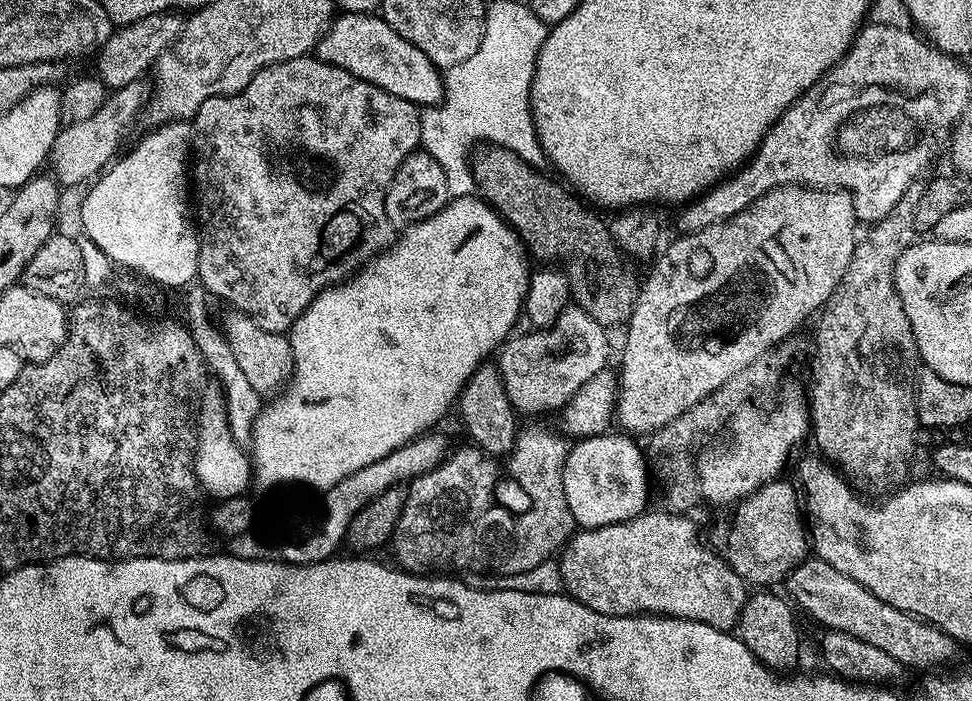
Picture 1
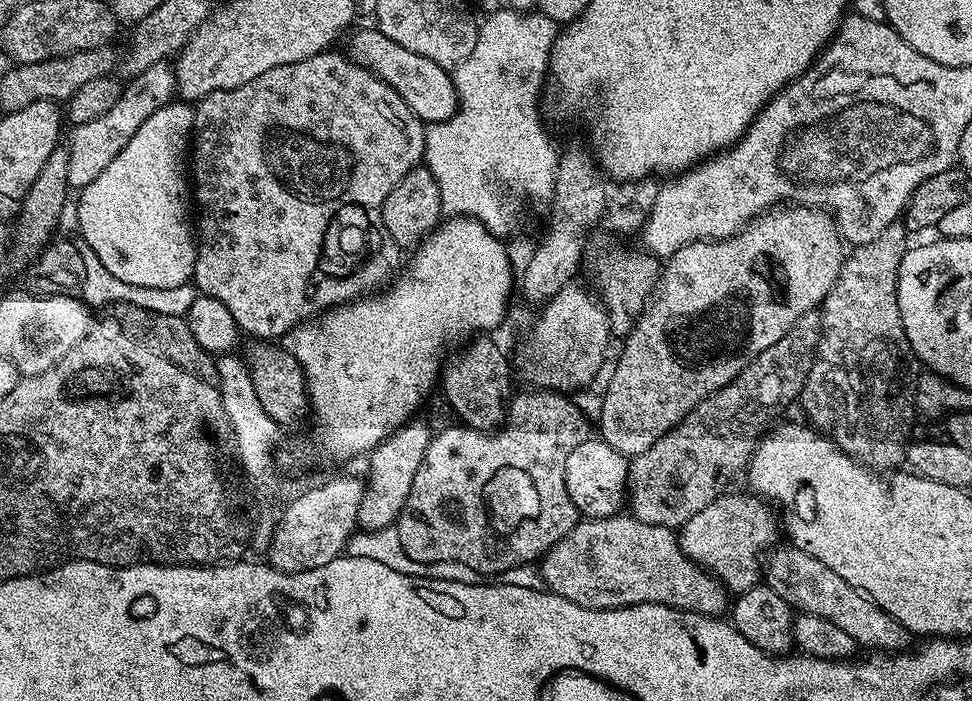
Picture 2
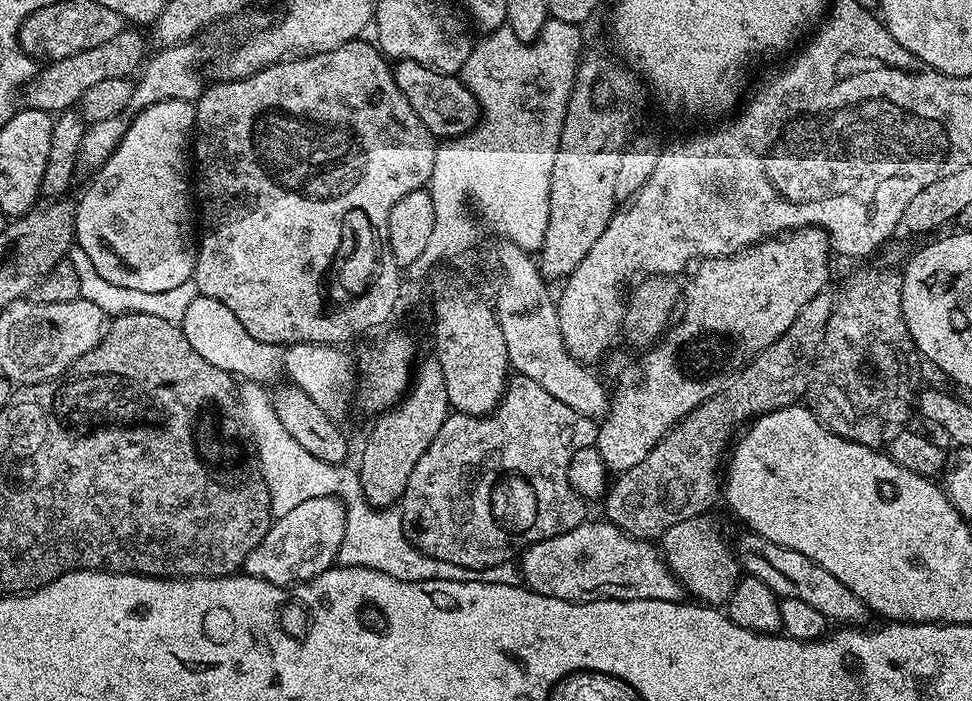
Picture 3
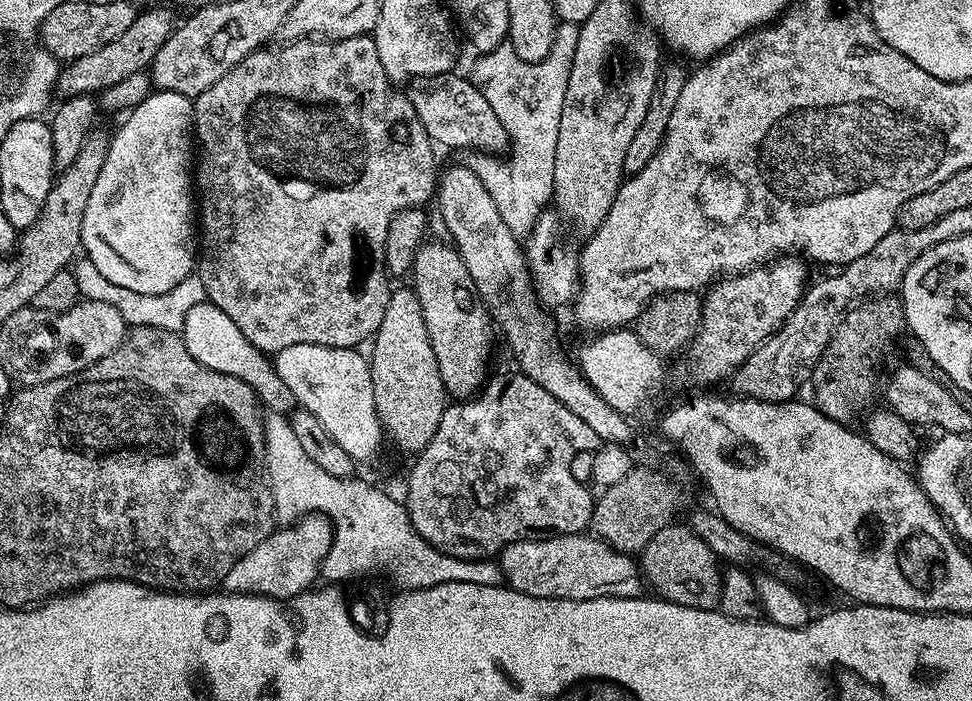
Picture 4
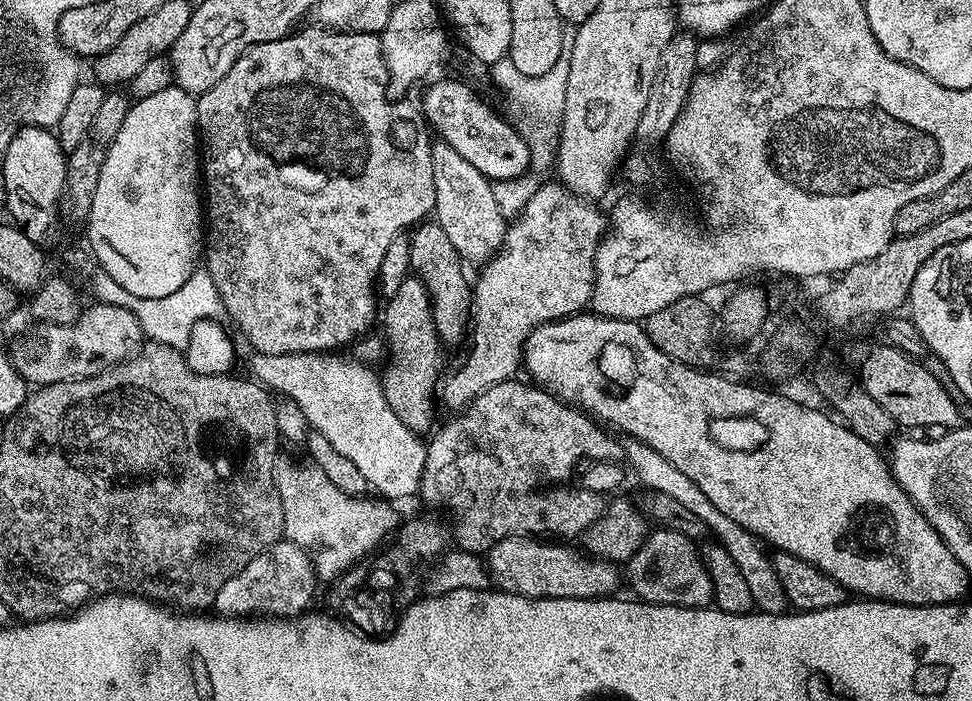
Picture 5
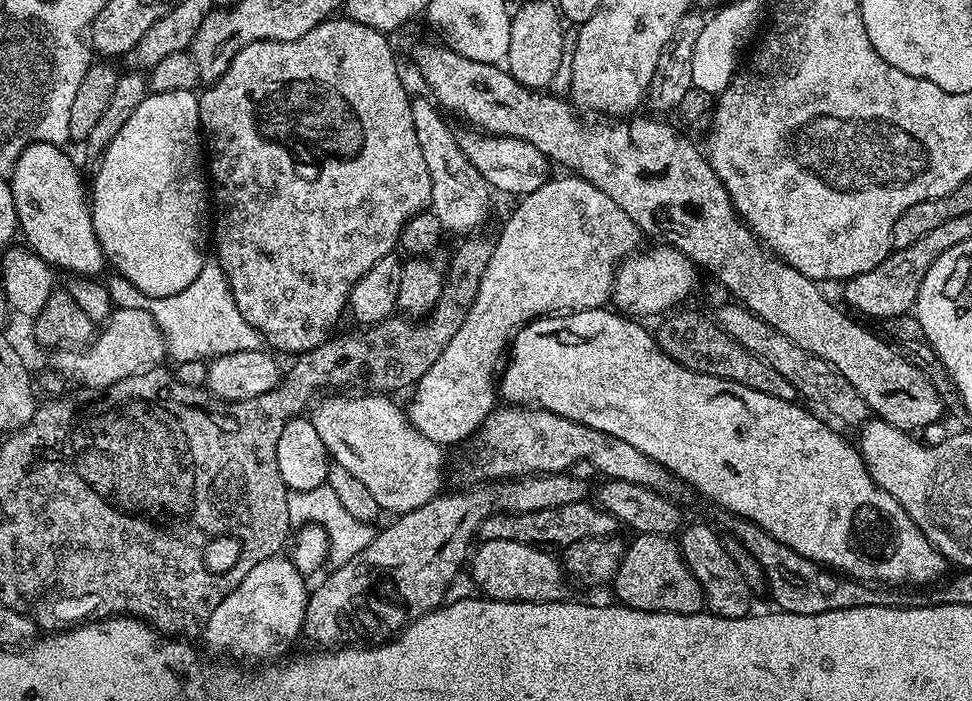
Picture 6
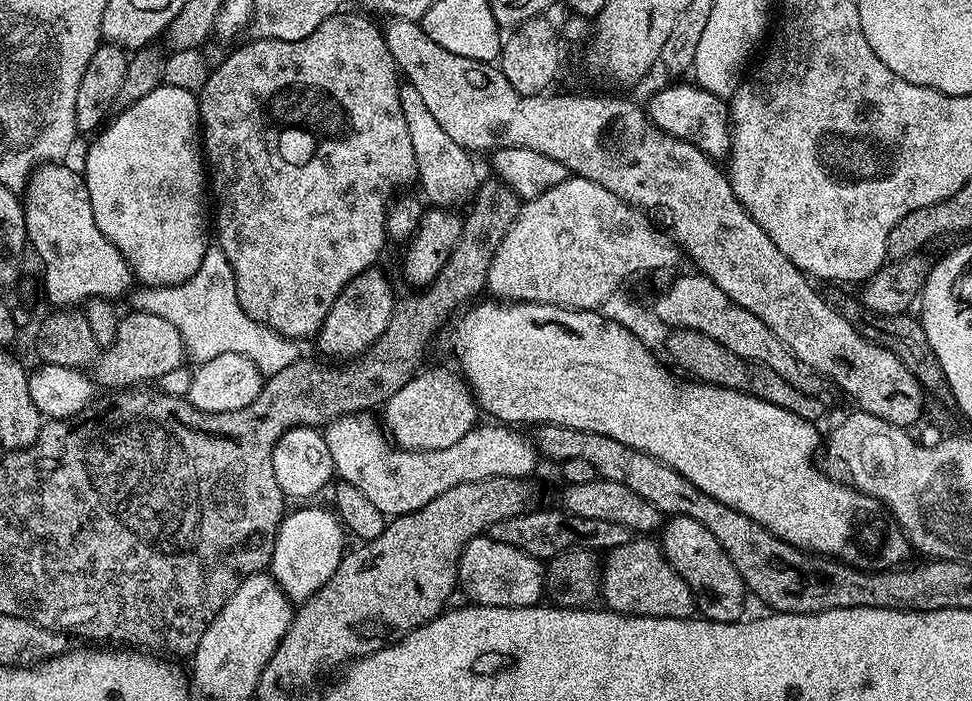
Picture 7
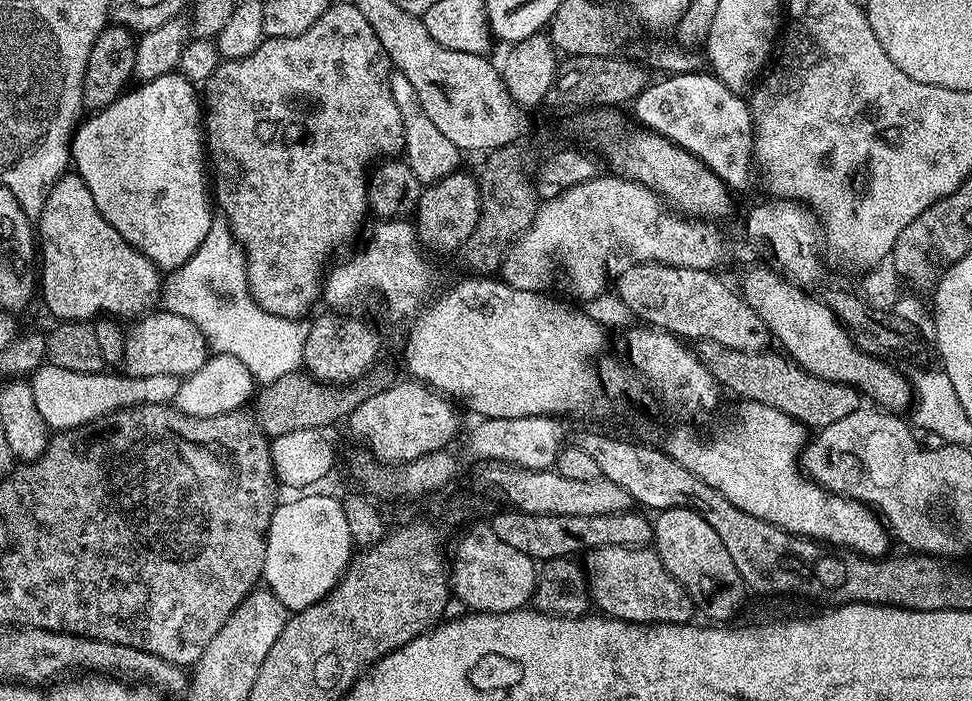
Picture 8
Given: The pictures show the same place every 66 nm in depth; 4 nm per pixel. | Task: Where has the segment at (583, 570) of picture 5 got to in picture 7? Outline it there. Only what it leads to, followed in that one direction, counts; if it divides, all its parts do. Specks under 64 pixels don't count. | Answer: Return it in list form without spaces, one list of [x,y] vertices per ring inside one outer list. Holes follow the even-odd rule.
[[[481,534],[464,547],[458,565],[458,584],[469,601],[482,606],[502,606],[503,608],[531,608],[541,603],[544,590],[545,565],[529,552],[518,550],[506,542],[496,540],[491,534]]]

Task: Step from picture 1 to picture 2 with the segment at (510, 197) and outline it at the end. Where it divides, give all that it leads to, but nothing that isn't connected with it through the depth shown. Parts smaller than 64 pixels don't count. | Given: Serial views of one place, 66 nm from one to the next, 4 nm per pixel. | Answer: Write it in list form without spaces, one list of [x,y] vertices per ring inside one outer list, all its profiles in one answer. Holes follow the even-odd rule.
[[[595,236],[587,241],[582,264],[586,272],[588,268],[593,282],[596,283],[595,291],[607,311],[613,337],[623,338],[630,334],[652,291],[655,290],[656,283],[660,280],[662,264],[651,254],[643,251],[630,252],[626,248],[611,244],[604,236]]]

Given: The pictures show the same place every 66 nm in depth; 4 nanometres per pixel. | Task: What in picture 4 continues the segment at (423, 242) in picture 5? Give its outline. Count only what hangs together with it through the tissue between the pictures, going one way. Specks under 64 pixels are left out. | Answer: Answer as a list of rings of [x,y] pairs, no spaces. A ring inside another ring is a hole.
[[[431,240],[425,241],[420,245],[418,254],[415,255],[414,266],[412,267],[411,277],[414,278],[412,282],[413,291],[419,298],[419,305],[423,310],[423,322],[426,323],[426,332],[430,337],[430,346],[433,347],[434,356],[438,361],[439,373],[442,376],[445,393],[456,400],[465,400],[473,397],[482,387],[486,378],[484,376],[486,368],[488,366],[488,360],[490,358],[490,350],[492,348],[492,326],[494,330],[494,324],[487,310],[487,307],[483,304],[483,301],[479,297],[479,292],[476,289],[476,284],[473,279],[470,278],[470,272],[466,269],[466,264],[462,262],[462,258],[457,254],[456,249],[449,243],[442,244],[440,242],[431,242]]]

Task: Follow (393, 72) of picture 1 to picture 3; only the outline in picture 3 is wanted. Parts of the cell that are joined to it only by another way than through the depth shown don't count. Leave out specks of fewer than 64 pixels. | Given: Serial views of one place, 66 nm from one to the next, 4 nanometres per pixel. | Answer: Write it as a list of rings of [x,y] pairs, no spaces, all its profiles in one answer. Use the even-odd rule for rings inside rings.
[[[413,60],[395,61],[394,71],[398,90],[402,90],[402,94],[406,94],[406,102],[410,102],[410,106],[414,106],[414,114],[418,114],[418,118],[422,118],[422,122],[431,130],[433,137],[462,136],[476,127],[480,116],[480,106],[459,75],[439,72]]]

